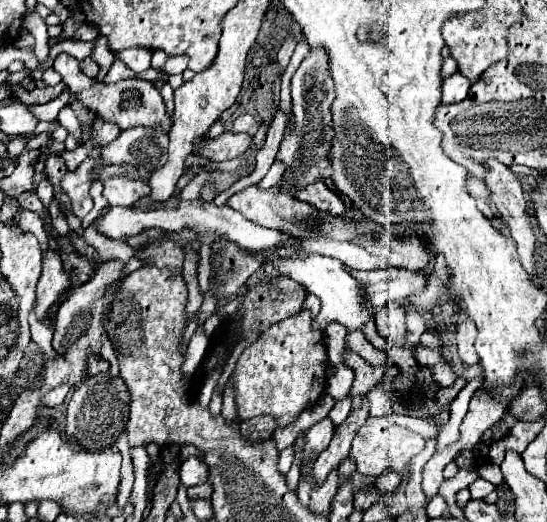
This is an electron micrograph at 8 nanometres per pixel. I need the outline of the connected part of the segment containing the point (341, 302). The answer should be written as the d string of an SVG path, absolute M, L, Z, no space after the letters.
M300 249L300 251L296 251L296 255L272 257L270 261L272 261L272 265L276 265L278 275L284 275L284 277L296 281L308 293L316 295L322 301L320 313L312 319L313 327L316 330L323 333L327 325L330 325L332 321L338 321L344 327L348 327L350 331L360 331L372 317L372 309L366 307L366 303L364 303L362 287L358 287L358 281L352 279L352 275L348 275L348 271L344 269L342 263L338 263L338 259L306 253Z

